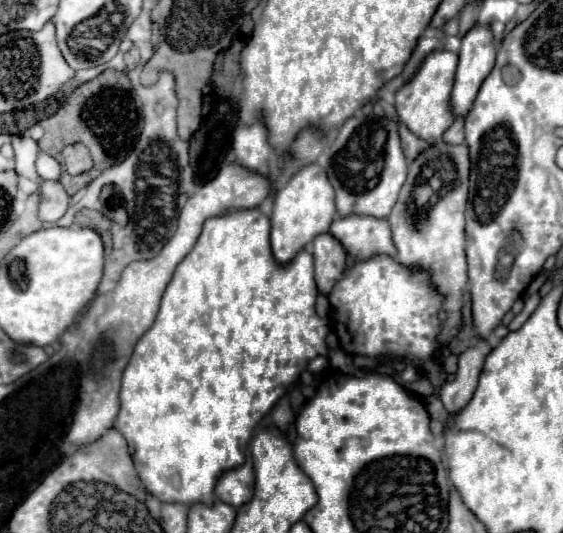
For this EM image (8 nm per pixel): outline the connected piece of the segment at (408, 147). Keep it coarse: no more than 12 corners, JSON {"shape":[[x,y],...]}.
{"shape":[[402,122],[398,134],[406,160],[412,162],[428,140],[414,136]]}

